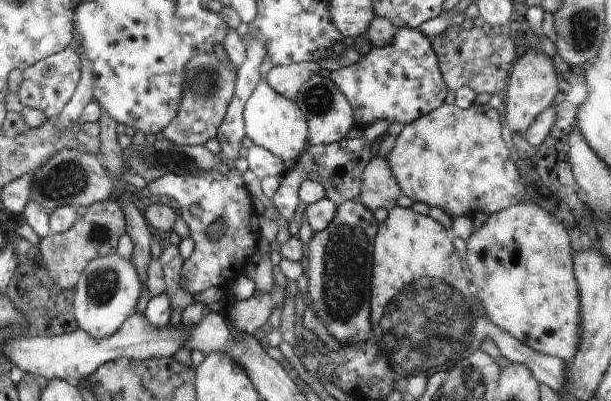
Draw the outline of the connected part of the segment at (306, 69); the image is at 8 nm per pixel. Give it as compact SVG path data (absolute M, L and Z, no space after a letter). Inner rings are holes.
M299 62L285 66L274 66L263 81L288 100L296 101L300 86L312 76L319 74L321 67L316 62Z

